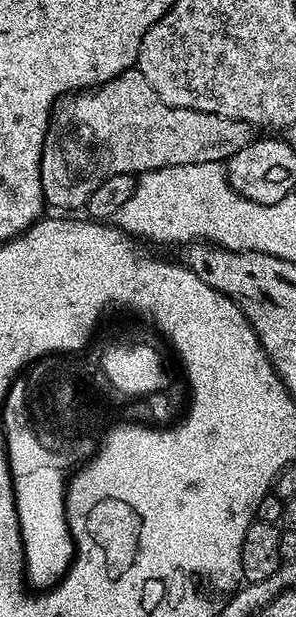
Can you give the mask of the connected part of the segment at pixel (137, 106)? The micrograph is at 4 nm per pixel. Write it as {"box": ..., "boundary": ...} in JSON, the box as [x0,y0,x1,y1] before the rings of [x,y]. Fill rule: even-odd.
{"box":[40,68,255,212],"boundary":[[[131,68],[129,70],[125,70],[120,76],[116,76],[112,80],[108,80],[102,86],[91,88],[85,92],[75,92],[67,97],[58,99],[58,101],[54,103],[54,108],[50,111],[50,127],[48,128],[48,132],[46,133],[46,139],[44,140],[44,148],[42,149],[42,163],[40,164],[40,174],[42,176],[42,191],[44,192],[44,196],[46,197],[46,206],[50,208],[52,208],[52,206],[55,206],[55,208],[58,209],[55,211],[58,212],[78,212],[78,209],[81,211],[83,207],[85,207],[86,201],[92,196],[92,192],[96,192],[96,188],[100,188],[100,184],[104,180],[108,180],[108,176],[120,176],[121,174],[132,174],[137,176],[139,174],[143,174],[144,172],[148,172],[149,170],[155,170],[156,168],[168,168],[169,166],[175,166],[176,164],[204,164],[205,162],[225,163],[227,158],[231,158],[232,155],[234,155],[236,152],[240,152],[240,148],[244,148],[250,142],[255,141],[255,138],[255,127],[251,126],[248,122],[241,122],[240,120],[236,120],[235,118],[220,116],[219,114],[213,114],[212,112],[200,112],[199,110],[176,108],[175,106],[164,104],[164,100],[160,100],[160,96],[152,88],[152,84],[148,84],[148,80],[144,80],[144,76],[140,73],[140,71],[137,70],[137,68]]]}

